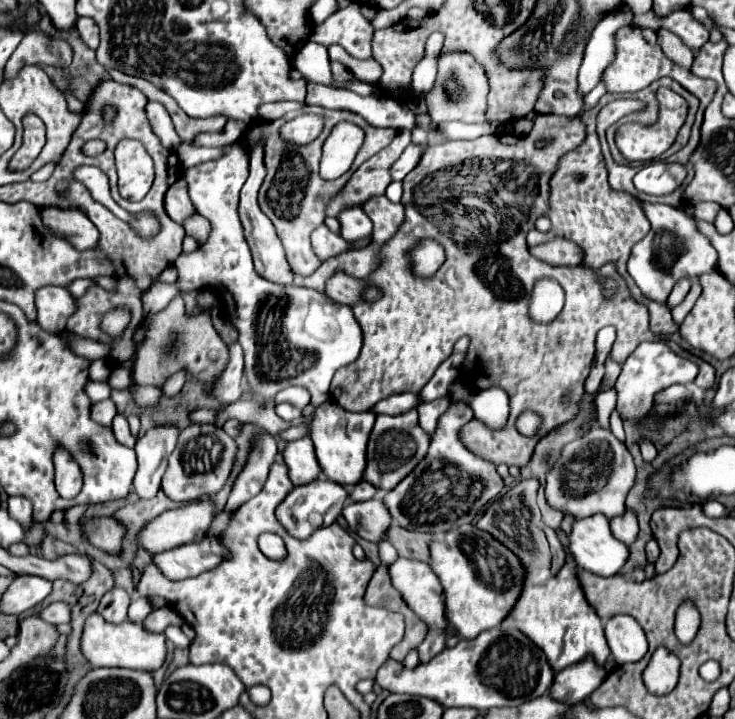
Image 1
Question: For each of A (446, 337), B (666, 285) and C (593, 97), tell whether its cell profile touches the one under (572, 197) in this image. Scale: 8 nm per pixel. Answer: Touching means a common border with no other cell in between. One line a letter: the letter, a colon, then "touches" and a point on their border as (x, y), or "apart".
A: touches (559, 159)
B: touches (643, 237)
C: touches (596, 104)

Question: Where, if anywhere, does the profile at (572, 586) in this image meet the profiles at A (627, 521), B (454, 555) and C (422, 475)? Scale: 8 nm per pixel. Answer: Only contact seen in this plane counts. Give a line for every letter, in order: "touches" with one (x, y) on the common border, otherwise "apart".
A: apart
B: touches (517, 556)
C: touches (487, 505)

